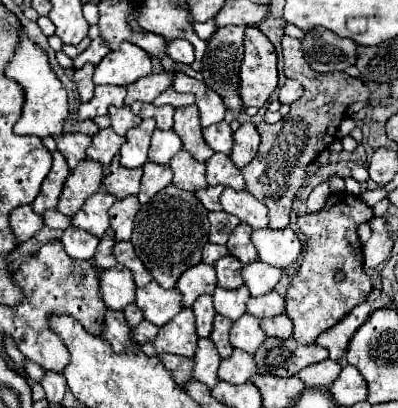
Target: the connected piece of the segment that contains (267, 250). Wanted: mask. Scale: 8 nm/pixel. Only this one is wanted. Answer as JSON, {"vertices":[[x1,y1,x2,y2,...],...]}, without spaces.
{"vertices":[[260,229,252,233,252,243,258,251,260,261,272,265,272,267,280,267,286,269,290,267,300,251,300,239,296,237,296,233,292,229]]}

